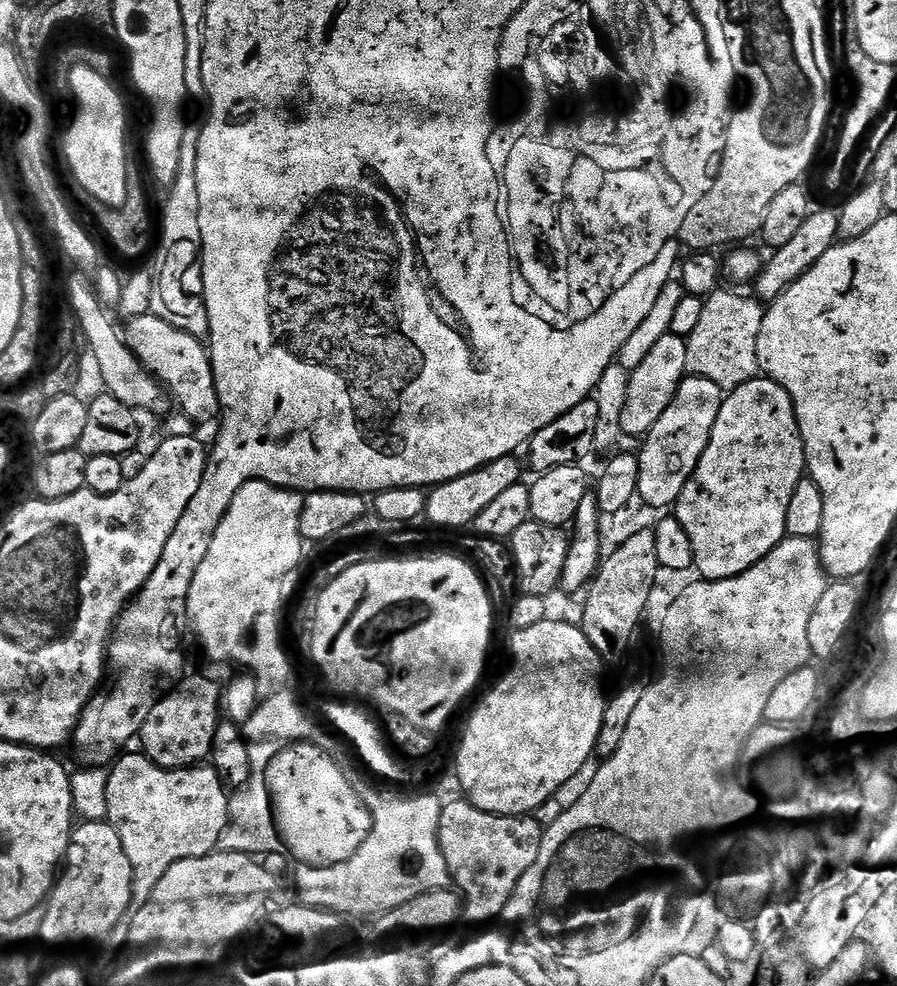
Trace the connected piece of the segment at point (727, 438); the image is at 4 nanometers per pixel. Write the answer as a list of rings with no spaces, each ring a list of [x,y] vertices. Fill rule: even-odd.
[[[767,378],[731,389],[725,395],[722,410],[718,410],[710,442],[674,505],[676,520],[682,522],[682,530],[690,537],[690,546],[694,546],[695,571],[700,571],[705,580],[725,580],[750,570],[750,566],[766,558],[774,546],[784,541],[786,509],[794,495],[794,486],[805,476],[804,443],[790,394],[778,382]]]

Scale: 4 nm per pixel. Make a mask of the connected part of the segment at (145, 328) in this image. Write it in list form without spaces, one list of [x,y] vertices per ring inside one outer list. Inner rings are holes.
[[[159,314],[149,315],[146,322],[129,324],[132,325],[128,329],[125,327],[122,332],[128,348],[161,385],[170,390],[171,397],[173,394],[180,403],[179,411],[193,422],[212,419],[215,421],[221,415],[220,399],[212,373],[212,357],[205,341],[201,337],[191,336],[186,330],[175,328]]]

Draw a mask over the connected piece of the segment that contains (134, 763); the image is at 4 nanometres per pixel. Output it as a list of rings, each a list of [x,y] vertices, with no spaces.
[[[143,754],[128,755],[121,755],[108,772],[107,819],[115,824],[122,838],[122,844],[126,846],[126,854],[132,863],[132,895],[136,898],[144,898],[160,881],[162,874],[166,874],[166,870],[174,866],[174,862],[182,862],[186,858],[209,856],[211,852],[221,847],[230,825],[230,792],[215,767],[163,768]]]

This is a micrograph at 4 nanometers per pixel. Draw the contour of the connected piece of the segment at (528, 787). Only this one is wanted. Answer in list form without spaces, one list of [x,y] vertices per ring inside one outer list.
[[[548,619],[538,622],[529,628],[513,631],[512,636],[512,669],[489,690],[484,696],[484,701],[472,712],[468,725],[464,728],[464,737],[458,740],[458,747],[454,753],[456,759],[456,776],[460,779],[460,788],[463,795],[480,810],[494,812],[496,814],[510,814],[511,816],[527,816],[535,813],[535,808],[540,808],[559,788],[564,788],[584,768],[588,759],[593,759],[598,742],[598,734],[602,728],[604,717],[604,705],[606,703],[606,692],[604,696],[604,668],[605,661],[600,659],[598,650],[586,638],[580,625],[570,625],[564,621],[550,621]]]

